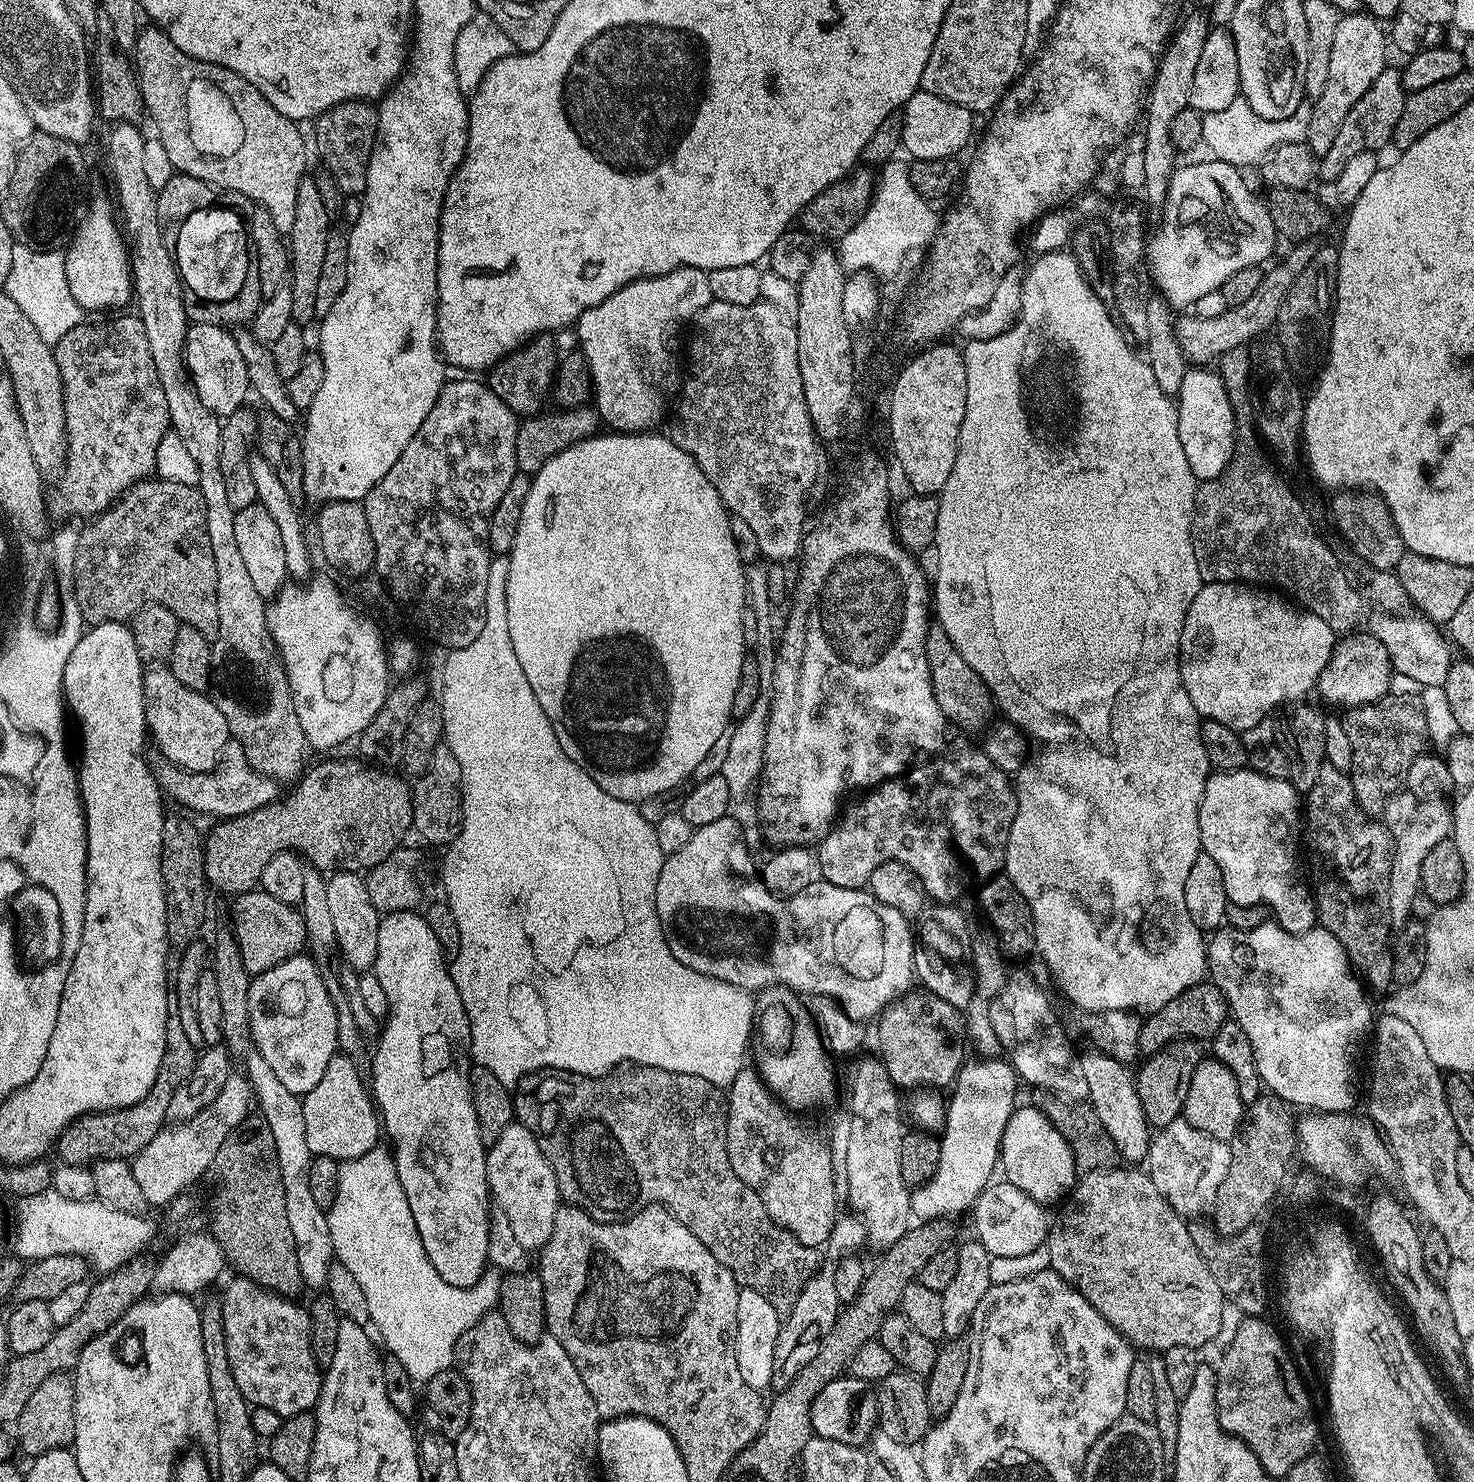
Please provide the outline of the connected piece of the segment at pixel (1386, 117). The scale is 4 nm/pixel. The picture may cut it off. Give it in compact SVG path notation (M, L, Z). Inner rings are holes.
M1386 66L1382 70L1382 74L1378 74L1378 78L1374 78L1370 90L1366 90L1366 94L1362 94L1362 98L1358 98L1358 102L1354 102L1350 114L1346 114L1346 119L1338 129L1338 135L1330 145L1330 150L1326 150L1326 154L1319 157L1319 179L1322 178L1325 182L1336 180L1338 174L1342 174L1346 162L1350 162L1350 158L1354 158L1354 154L1362 154L1375 149L1377 147L1375 144L1385 143L1387 145L1391 141L1394 126L1398 126L1398 118L1402 115L1406 95L1401 69L1392 67Z

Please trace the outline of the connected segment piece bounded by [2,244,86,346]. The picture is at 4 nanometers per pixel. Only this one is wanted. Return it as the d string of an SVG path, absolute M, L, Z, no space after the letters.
M16 244L12 249L10 274L2 288L23 310L26 318L34 322L34 330L42 334L47 344L56 345L85 319L84 309L78 306L78 302L74 302L74 294L70 294L70 285L66 282L63 251L45 252L39 248Z

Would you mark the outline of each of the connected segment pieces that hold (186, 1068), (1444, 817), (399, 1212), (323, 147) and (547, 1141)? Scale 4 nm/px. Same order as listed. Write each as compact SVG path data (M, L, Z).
M176 1014L169 1015L166 1042L168 1048L164 1052L158 1078L154 1086L150 1086L150 1094L146 1094L142 1102L129 1108L120 1108L116 1112L92 1112L89 1116L80 1116L56 1139L54 1152L60 1155L59 1163L88 1166L99 1160L131 1161L146 1146L146 1142L151 1142L154 1134L158 1134L161 1128L165 1127L170 1110L170 1098L174 1098L174 1090L178 1090L178 1086L182 1086L194 1070L198 1055L197 1045L194 1040L192 1045L192 1040L184 1029L183 1018Z
M1421 799L1416 805L1416 813L1408 820L1401 836L1397 835L1392 849L1392 869L1390 870L1390 910L1391 923L1403 926L1413 915L1412 903L1416 895L1421 895L1420 879L1422 878L1422 862L1438 842L1449 839L1452 831L1452 804L1447 799Z
M377 1146L370 1150L369 1153L362 1154L361 1157L353 1160L345 1160L340 1164L340 1173L338 1174L338 1194L334 1198L331 1208L327 1209L328 1225L330 1226L330 1242L332 1243L332 1251L335 1259L354 1274L354 1279L358 1282L358 1286L362 1286L362 1291L366 1294L367 1305L369 1306L369 1318L371 1327L376 1327L375 1335L378 1337L379 1343L391 1355L398 1358L398 1362L402 1362L402 1366L406 1366L406 1374L410 1374L410 1378L414 1382L431 1382L435 1380L438 1374L442 1374L446 1369L453 1367L456 1349L461 1338L466 1335L472 1327L474 1327L482 1317L489 1315L497 1307L499 1302L499 1290L502 1276L499 1271L488 1270L481 1280L473 1288L458 1288L450 1286L446 1282L442 1282L442 1274L438 1274L438 1270L434 1270L434 1262L430 1262L430 1258L426 1258L426 1250L422 1246L422 1240L418 1238L418 1228L414 1226L414 1214L410 1214L408 1203L406 1202L406 1193L402 1191L402 1182L398 1182L398 1170L396 1169L396 1159L393 1158L391 1151L387 1147Z
M350 100L339 104L316 117L316 152L322 163L328 167L332 180L353 198L359 197L366 186L366 170L370 154L376 145L378 134L379 111L371 103L363 100Z
M627 1062L617 1064L607 1076L576 1076L572 1072L541 1070L520 1079L514 1089L512 1110L515 1119L519 1123L525 1124L530 1130L530 1134L534 1134L542 1154L546 1156L546 1162L550 1162L550 1166L554 1170L554 1178L558 1182L561 1201L580 1208L592 1220L596 1220L600 1224L621 1224L623 1220L629 1220L632 1216L639 1214L649 1204L659 1204L667 1208L674 1218L678 1218L678 1222L682 1222L682 1226L686 1226L686 1230L690 1230L690 1234L694 1234L694 1238L698 1238L698 1242L702 1242L702 1246L706 1246L706 1250L710 1250L710 1254L714 1254L714 1258L718 1258L718 1262L722 1262L722 1266L726 1266L732 1271L736 1283L741 1288L758 1290L758 1294L762 1294L762 1298L766 1298L766 1302L770 1302L770 1306L774 1306L774 1310L778 1310L782 1314L787 1314L792 1309L798 1294L806 1286L806 1282L815 1272L820 1271L822 1261L820 1261L819 1255L821 1253L815 1248L802 1246L802 1242L798 1242L798 1238L794 1238L794 1234L790 1234L785 1228L778 1226L774 1222L774 1218L770 1218L766 1206L762 1206L762 1198L758 1198L758 1194L750 1186L746 1186L746 1182L742 1182L742 1178L738 1178L738 1174L734 1174L734 1170L730 1166L730 1154L726 1150L728 1098L725 1089L717 1088L716 1085L706 1082L706 1078Z

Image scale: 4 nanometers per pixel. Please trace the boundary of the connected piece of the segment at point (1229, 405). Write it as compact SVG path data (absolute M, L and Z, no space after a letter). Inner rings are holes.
M1204 366L1189 367L1186 378L1182 378L1182 390L1174 400L1178 414L1178 438L1182 441L1182 450L1186 453L1186 462L1190 462L1190 470L1200 482L1221 476L1232 463L1234 459L1232 451L1236 448L1236 416L1232 413L1234 402L1228 397L1219 371L1207 371L1210 370Z

